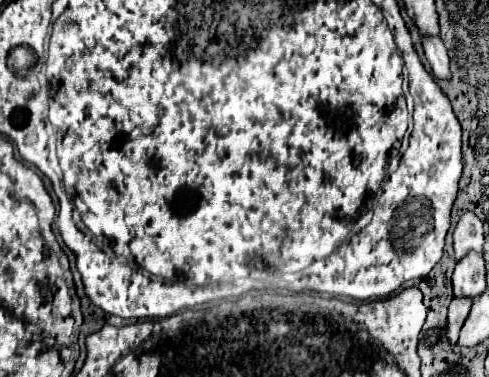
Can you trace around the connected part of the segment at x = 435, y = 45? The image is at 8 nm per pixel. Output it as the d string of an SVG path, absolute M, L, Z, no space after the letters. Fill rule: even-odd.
M425 38L423 40L423 50L425 50L425 56L431 64L433 74L441 80L451 80L449 56L447 56L447 50L445 50L441 38Z

